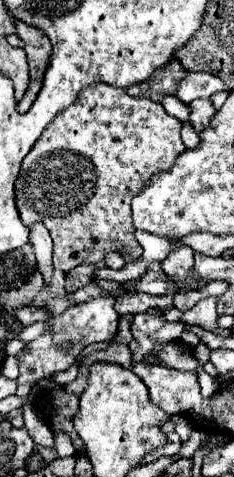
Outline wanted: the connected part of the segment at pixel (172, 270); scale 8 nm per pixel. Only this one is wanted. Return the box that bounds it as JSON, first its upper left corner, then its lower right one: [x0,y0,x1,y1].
[162,246,194,282]

